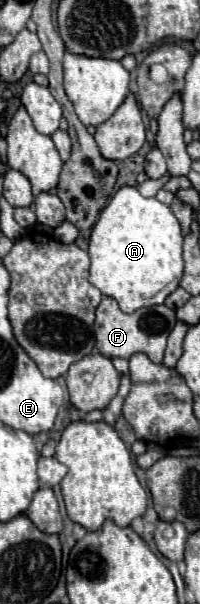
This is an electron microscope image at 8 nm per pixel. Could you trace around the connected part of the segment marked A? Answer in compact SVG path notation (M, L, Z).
M123 186L111 202L101 210L97 224L91 230L89 238L89 258L91 258L91 276L89 282L101 290L101 294L117 300L119 308L127 314L163 304L167 294L171 294L183 276L183 258L181 258L181 226L173 216L171 208L161 204L157 198L143 198L135 186Z

